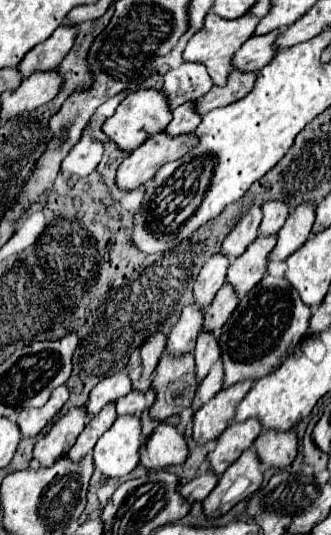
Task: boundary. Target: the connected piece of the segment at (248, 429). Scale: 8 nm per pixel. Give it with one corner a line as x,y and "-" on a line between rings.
248,418
244,422
232,422
224,434
216,440
216,448
208,454
210,470
222,476
222,472
240,458
240,454
254,444
262,430
262,424
258,418

